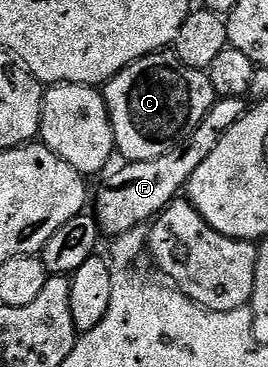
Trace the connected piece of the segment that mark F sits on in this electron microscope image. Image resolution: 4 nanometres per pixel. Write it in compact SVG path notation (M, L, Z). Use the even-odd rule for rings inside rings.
M218 98L211 105L207 117L194 131L180 140L179 145L174 145L164 151L159 157L139 161L138 163L126 162L105 184L97 195L97 211L95 218L102 236L116 237L127 233L131 229L148 224L165 210L167 204L182 194L183 188L188 184L190 177L211 157L211 153L219 145L219 141L229 130L244 119L247 110L245 99Z

